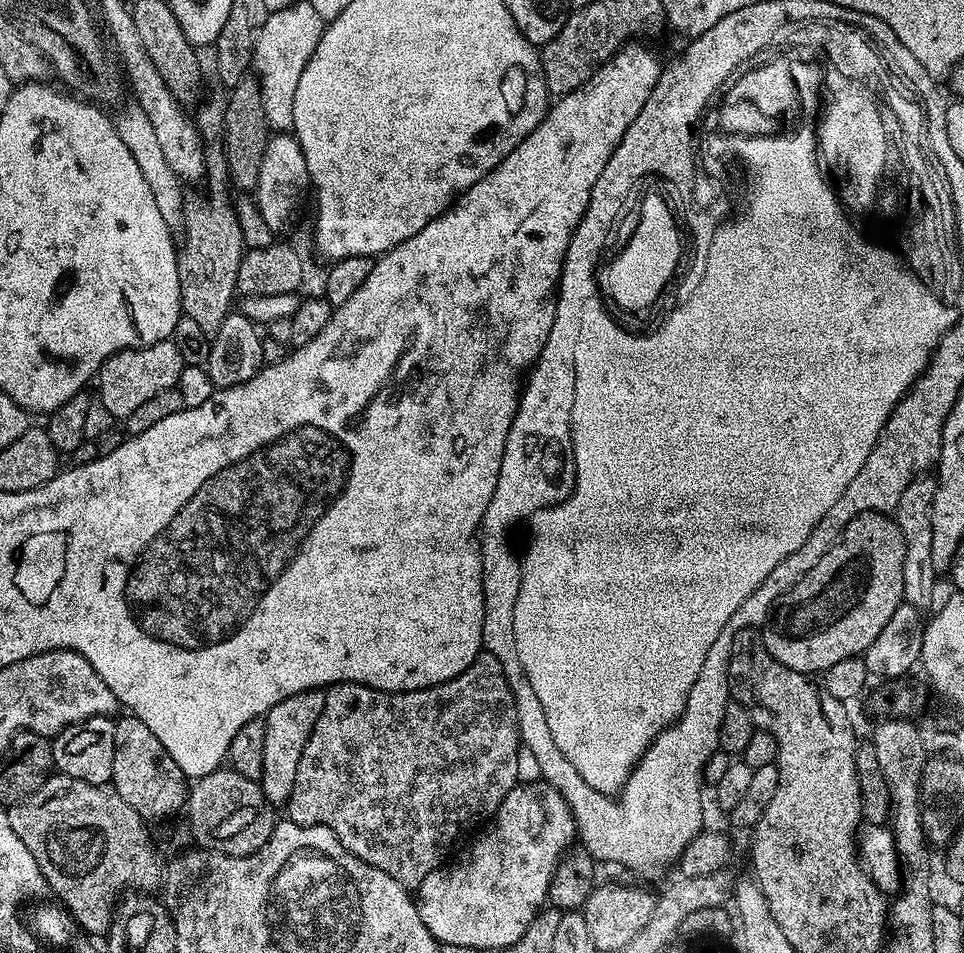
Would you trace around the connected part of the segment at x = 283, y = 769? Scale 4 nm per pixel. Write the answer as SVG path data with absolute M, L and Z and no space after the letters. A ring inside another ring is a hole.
M311 688L290 698L282 698L282 702L278 702L278 706L274 706L263 717L266 743L262 757L262 774L258 783L269 804L287 805L290 790L294 790L294 774L298 774L298 758L302 750L306 750L306 742L314 730L314 722L318 722L318 714L322 714L323 705L324 692L318 688Z

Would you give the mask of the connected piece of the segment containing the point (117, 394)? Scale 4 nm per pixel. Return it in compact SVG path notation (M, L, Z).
M170 338L156 344L145 344L142 348L124 348L100 365L98 402L106 406L106 410L110 410L114 418L134 414L134 410L138 410L138 406L143 406L149 398L154 398L154 394L175 388L185 367L182 354L178 354L178 346L174 346Z

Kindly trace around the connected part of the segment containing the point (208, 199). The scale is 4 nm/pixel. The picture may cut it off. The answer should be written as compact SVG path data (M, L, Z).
M219 147L207 149L206 183L212 187L209 196L196 196L184 205L184 244L179 249L180 311L189 316L211 338L233 307L232 295L237 295L238 270L244 260L244 239L238 226L236 209L224 193L230 181L227 159Z

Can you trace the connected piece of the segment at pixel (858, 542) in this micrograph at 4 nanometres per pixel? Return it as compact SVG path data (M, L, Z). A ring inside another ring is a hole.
M863 512L858 514L858 518L851 520L847 529L842 530L842 534L834 542L834 546L830 546L830 550L826 550L826 554L822 554L818 566L814 566L814 570L807 572L785 596L781 596L777 600L776 607L772 609L764 624L768 625L762 628L766 650L770 650L770 654L778 662L782 662L782 666L786 666L790 670L798 670L799 672L809 674L823 674L830 666L837 665L841 660L851 656L863 657L864 651L870 646L870 642L874 642L874 638L878 638L878 634L882 631L882 626L886 626L886 622L890 622L890 617L894 615L894 610L898 610L898 606L904 603L902 562L906 562L906 542L904 541L902 530L896 524L895 519L891 515L882 512Z

